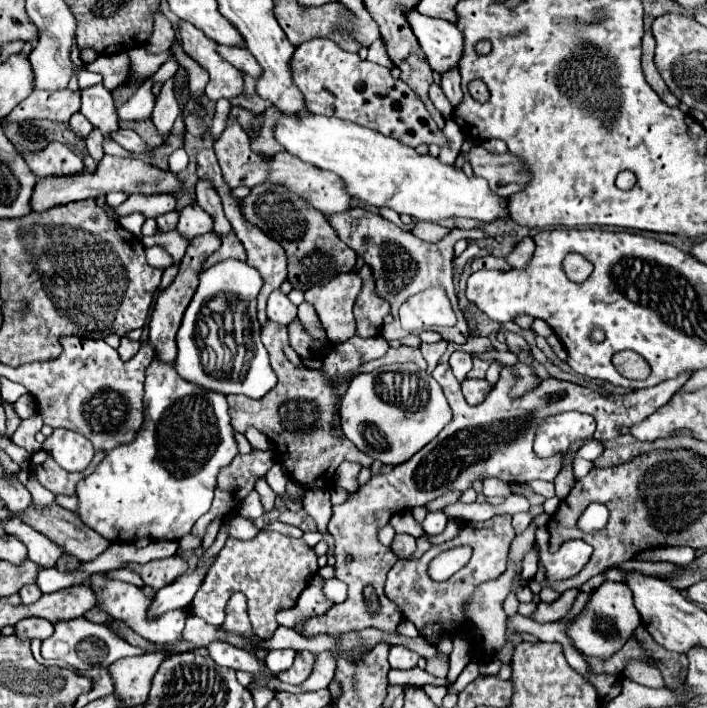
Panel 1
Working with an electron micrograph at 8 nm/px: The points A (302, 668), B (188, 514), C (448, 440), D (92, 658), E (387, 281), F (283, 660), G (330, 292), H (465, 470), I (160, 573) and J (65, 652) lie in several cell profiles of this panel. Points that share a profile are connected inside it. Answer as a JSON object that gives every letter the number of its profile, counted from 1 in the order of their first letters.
{"A":1,"B":2,"C":3,"D":4,"E":5,"F":6,"G":7,"H":3,"I":8,"J":4}

